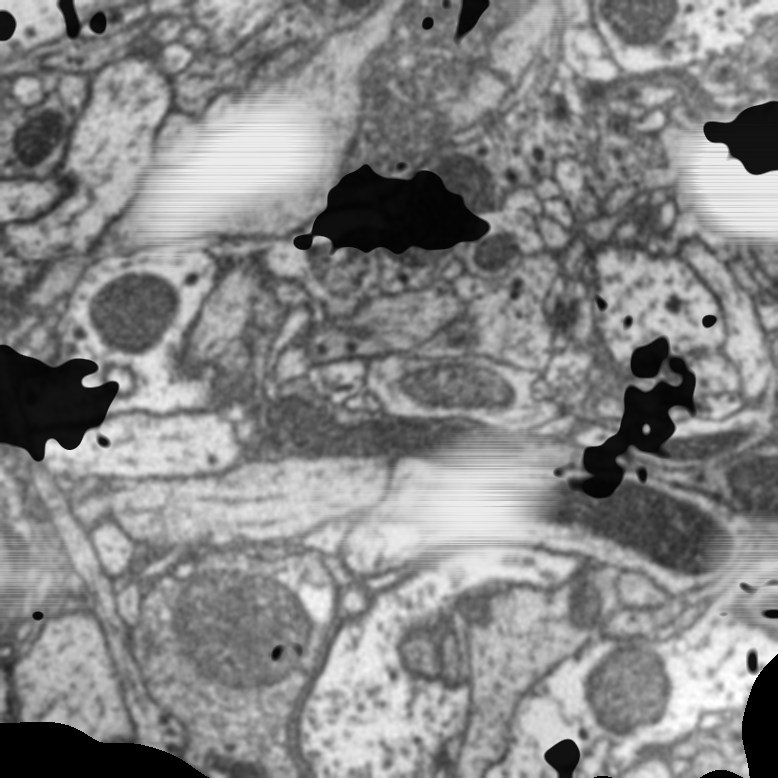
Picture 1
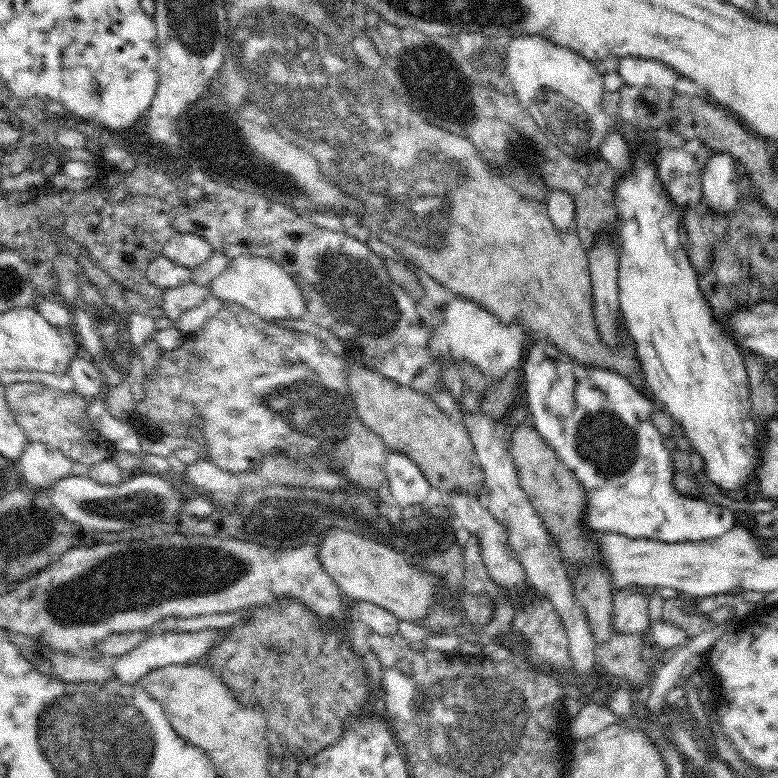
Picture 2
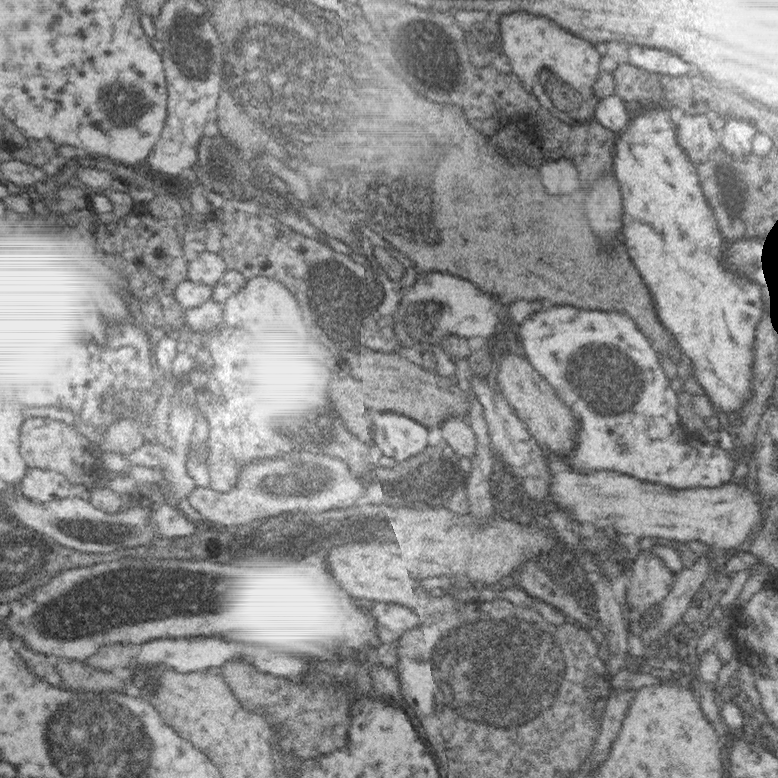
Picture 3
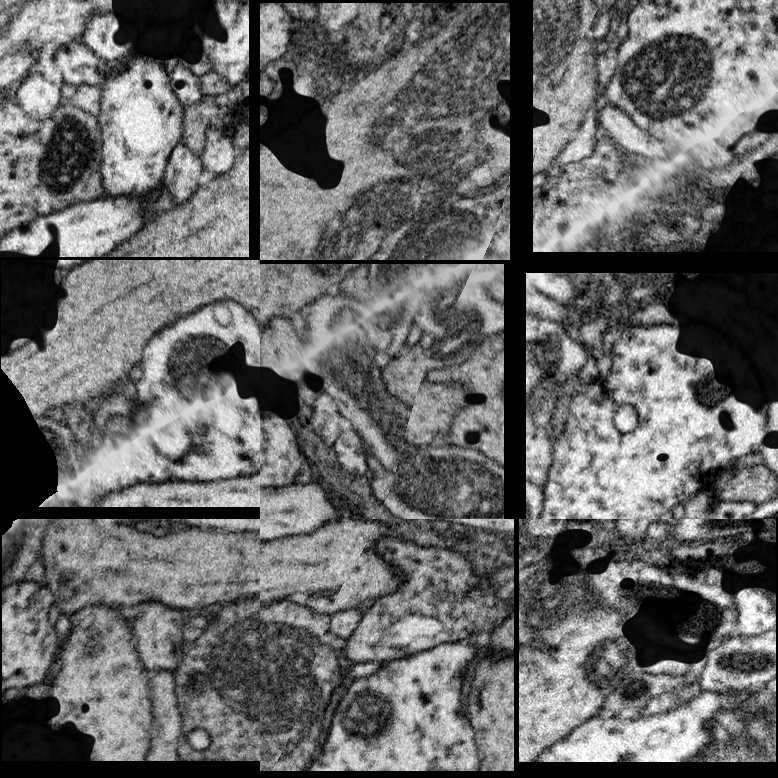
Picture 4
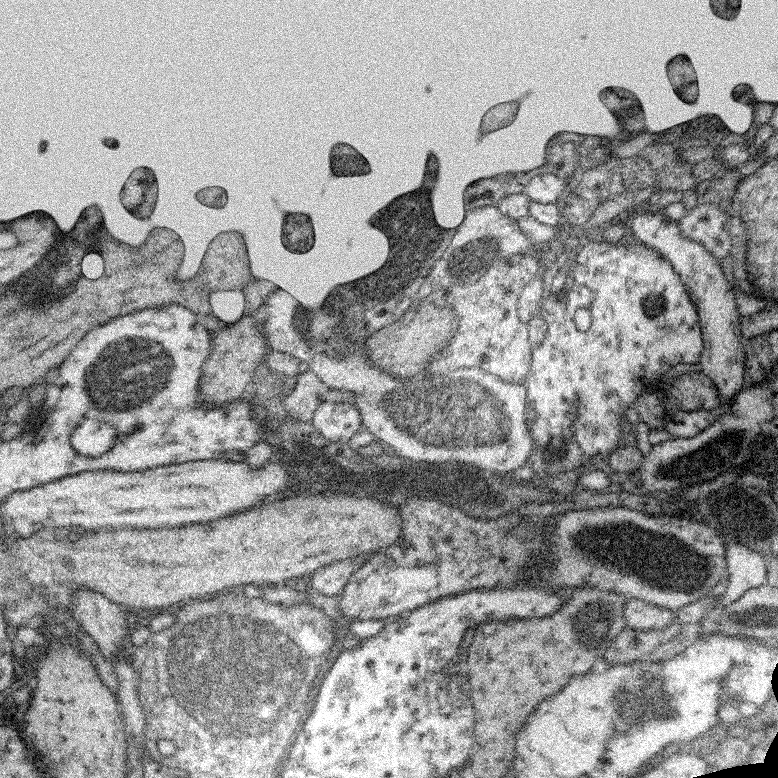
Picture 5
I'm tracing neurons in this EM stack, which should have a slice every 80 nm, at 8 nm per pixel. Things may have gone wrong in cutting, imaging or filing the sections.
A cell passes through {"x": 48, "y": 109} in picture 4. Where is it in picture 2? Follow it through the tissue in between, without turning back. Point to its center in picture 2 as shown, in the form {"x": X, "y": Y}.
{"x": 718, "y": 183}

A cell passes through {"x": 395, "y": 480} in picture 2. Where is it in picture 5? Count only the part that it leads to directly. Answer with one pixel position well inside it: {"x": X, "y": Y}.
{"x": 338, "y": 421}

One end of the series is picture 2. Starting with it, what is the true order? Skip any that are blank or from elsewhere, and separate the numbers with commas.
2, 3, 1, 5, 4

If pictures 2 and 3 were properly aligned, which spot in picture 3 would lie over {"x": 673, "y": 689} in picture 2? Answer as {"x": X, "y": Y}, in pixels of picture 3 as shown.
{"x": 712, "y": 659}

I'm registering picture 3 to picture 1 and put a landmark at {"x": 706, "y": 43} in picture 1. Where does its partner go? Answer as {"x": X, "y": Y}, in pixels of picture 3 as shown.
{"x": 56, "y": 130}

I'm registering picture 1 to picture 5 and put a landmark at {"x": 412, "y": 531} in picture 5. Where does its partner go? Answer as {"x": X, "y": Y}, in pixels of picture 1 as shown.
{"x": 393, "y": 486}

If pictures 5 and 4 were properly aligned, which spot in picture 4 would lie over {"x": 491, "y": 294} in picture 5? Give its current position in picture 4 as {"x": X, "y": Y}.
{"x": 482, "y": 377}

